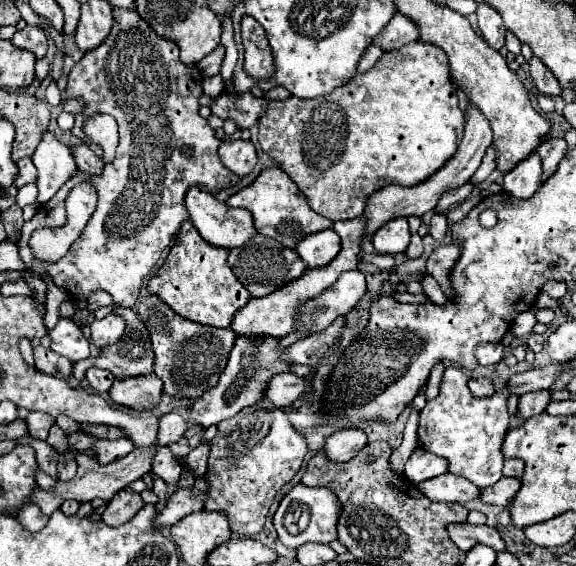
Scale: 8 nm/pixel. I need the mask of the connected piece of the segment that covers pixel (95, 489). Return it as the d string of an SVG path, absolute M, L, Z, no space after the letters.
M135 448L135 450L129 452L127 456L117 458L117 460L113 460L113 462L109 462L107 466L101 466L97 460L93 460L93 458L87 456L87 454L81 454L81 456L77 456L79 470L77 470L77 476L75 476L73 480L69 480L69 482L59 480L51 490L35 488L35 492L31 494L31 502L37 504L37 506L43 510L43 514L47 514L48 517L63 504L63 500L91 502L91 500L95 500L95 498L101 498L101 500L109 502L117 490L125 488L127 484L139 480L143 474L151 472L151 456L153 456L153 452L155 452L153 448L149 448L149 450L145 450L145 448L143 448L143 450L137 450L137 448Z

